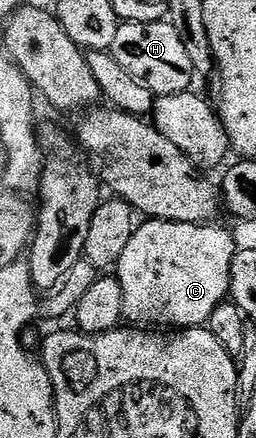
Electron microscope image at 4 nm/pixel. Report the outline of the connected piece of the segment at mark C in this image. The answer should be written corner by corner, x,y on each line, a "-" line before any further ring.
145,220
134,229
131,241
119,256
115,267
115,276
123,288
123,318
126,323
137,328
201,328
208,323
211,312
219,308
222,302
230,297
229,285
231,284
231,264
239,249
238,243
233,243
233,238
218,224
202,224
200,222
163,222
160,220

